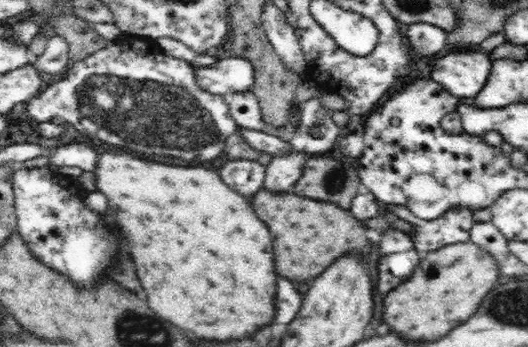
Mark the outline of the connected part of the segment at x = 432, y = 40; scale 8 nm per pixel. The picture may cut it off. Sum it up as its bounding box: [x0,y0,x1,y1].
[406,23,445,56]

